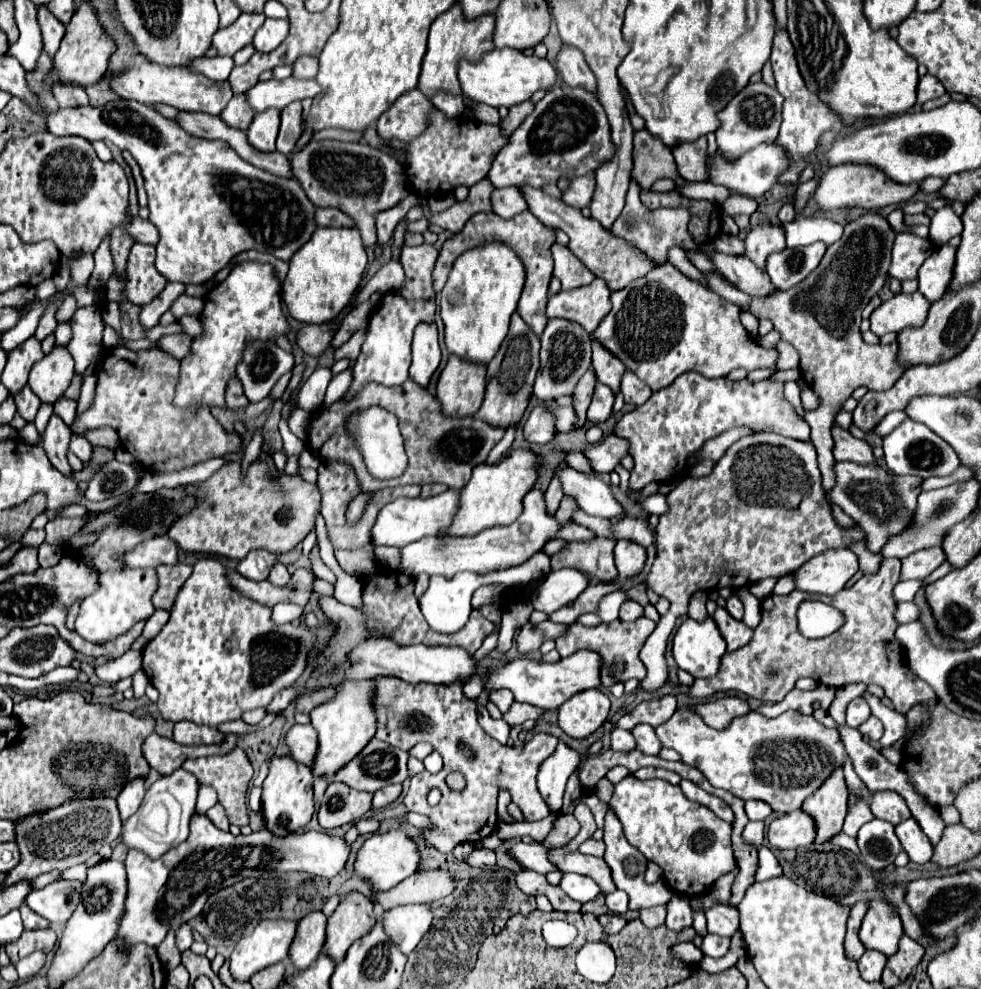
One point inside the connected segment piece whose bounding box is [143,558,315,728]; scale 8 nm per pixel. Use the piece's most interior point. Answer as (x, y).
(220, 654)

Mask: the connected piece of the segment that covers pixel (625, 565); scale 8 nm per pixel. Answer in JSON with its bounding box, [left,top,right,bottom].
[615,540,647,578]

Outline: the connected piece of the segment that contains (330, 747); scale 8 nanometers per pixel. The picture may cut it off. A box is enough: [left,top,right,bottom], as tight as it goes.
[309,680,377,778]

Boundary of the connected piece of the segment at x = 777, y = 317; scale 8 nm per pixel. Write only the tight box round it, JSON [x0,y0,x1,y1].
[703,212,905,492]

